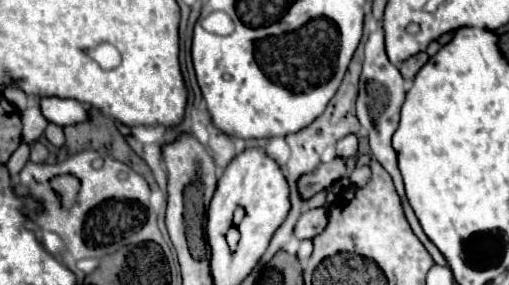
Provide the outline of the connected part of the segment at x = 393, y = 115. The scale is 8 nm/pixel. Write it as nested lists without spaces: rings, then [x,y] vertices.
[[[379,23],[377,31],[369,35],[367,39],[367,45],[365,45],[365,61],[363,61],[363,73],[361,73],[361,81],[359,81],[359,97],[357,97],[357,117],[359,117],[359,123],[365,127],[367,135],[369,135],[369,145],[371,145],[371,153],[373,157],[387,169],[387,173],[393,177],[393,183],[395,183],[396,191],[400,197],[405,216],[419,240],[426,247],[431,254],[435,263],[439,265],[447,266],[447,261],[443,254],[429,241],[428,237],[423,232],[419,221],[415,216],[415,213],[409,202],[407,201],[404,189],[404,183],[399,173],[399,167],[397,167],[397,153],[391,145],[391,137],[397,129],[397,123],[399,123],[399,109],[401,109],[401,103],[405,99],[405,81],[399,73],[399,69],[389,61],[387,53],[385,53],[385,43],[383,43],[383,27]]]

